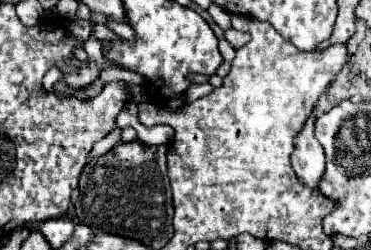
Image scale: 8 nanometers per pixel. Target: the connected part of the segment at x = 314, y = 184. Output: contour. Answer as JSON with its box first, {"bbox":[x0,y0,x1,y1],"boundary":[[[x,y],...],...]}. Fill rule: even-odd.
{"bbox":[292,113,326,191],"boundary":[[[312,113],[306,127],[296,137],[296,149],[292,153],[292,167],[298,175],[298,179],[306,187],[320,191],[318,185],[320,185],[322,173],[326,169],[326,157],[324,157],[322,145],[318,145],[316,137],[314,137],[314,119],[316,119],[316,113]]]}

